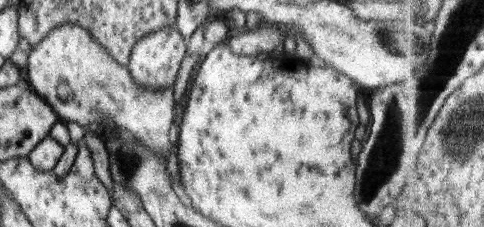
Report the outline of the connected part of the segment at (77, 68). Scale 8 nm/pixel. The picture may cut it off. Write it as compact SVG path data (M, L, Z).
M66 24L50 30L50 34L46 34L46 38L42 38L36 46L32 47L28 55L28 86L30 86L36 94L40 95L63 119L77 122L82 125L86 134L84 134L83 142L90 150L94 171L98 180L108 189L108 194L112 202L112 188L114 182L109 170L110 161L108 160L108 152L105 144L97 136L96 133L89 130L90 122L101 122L102 119L110 119L112 123L120 127L127 134L136 140L142 142L142 146L152 150L154 155L159 155L165 159L166 165L169 162L169 156L172 154L172 142L170 141L170 126L174 122L174 84L166 90L148 90L138 86L132 76L127 65L120 65L114 58L108 54L108 50L104 46L100 46L92 38L92 34L86 28L80 26Z

